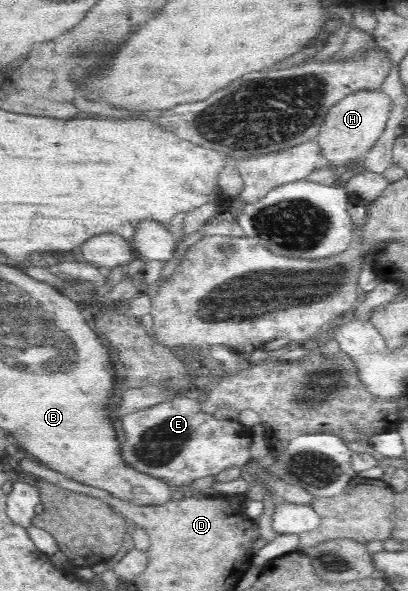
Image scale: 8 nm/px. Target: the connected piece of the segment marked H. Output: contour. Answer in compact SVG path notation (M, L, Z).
M360 89L341 98L337 105L328 111L319 130L317 143L321 147L323 163L339 173L345 173L347 165L360 161L375 143L382 137L383 130L389 119L391 98L381 90Z

